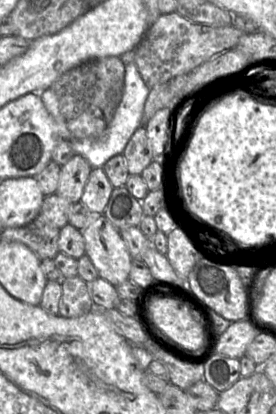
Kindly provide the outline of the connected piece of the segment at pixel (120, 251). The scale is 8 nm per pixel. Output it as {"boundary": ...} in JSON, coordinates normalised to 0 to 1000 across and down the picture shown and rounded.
{"boundary":[[[333,517],[330,536],[290,556],[315,616],[355,667],[409,691],[467,676],[478,621],[435,558],[373,517]]]}

